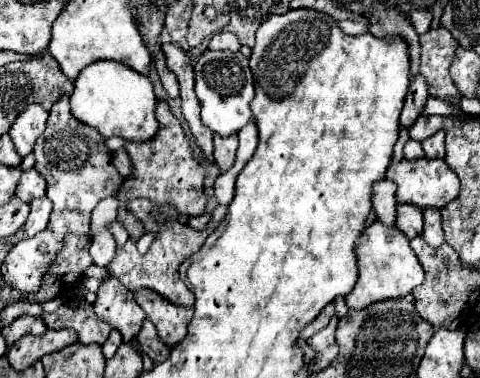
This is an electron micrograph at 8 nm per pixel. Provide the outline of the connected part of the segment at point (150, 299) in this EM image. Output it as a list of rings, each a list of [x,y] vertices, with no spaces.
[[[149,288],[137,290],[135,302],[145,310],[147,320],[151,320],[155,324],[159,338],[169,348],[177,346],[185,338],[187,324],[191,322],[191,316],[193,316],[193,308],[175,306]]]

